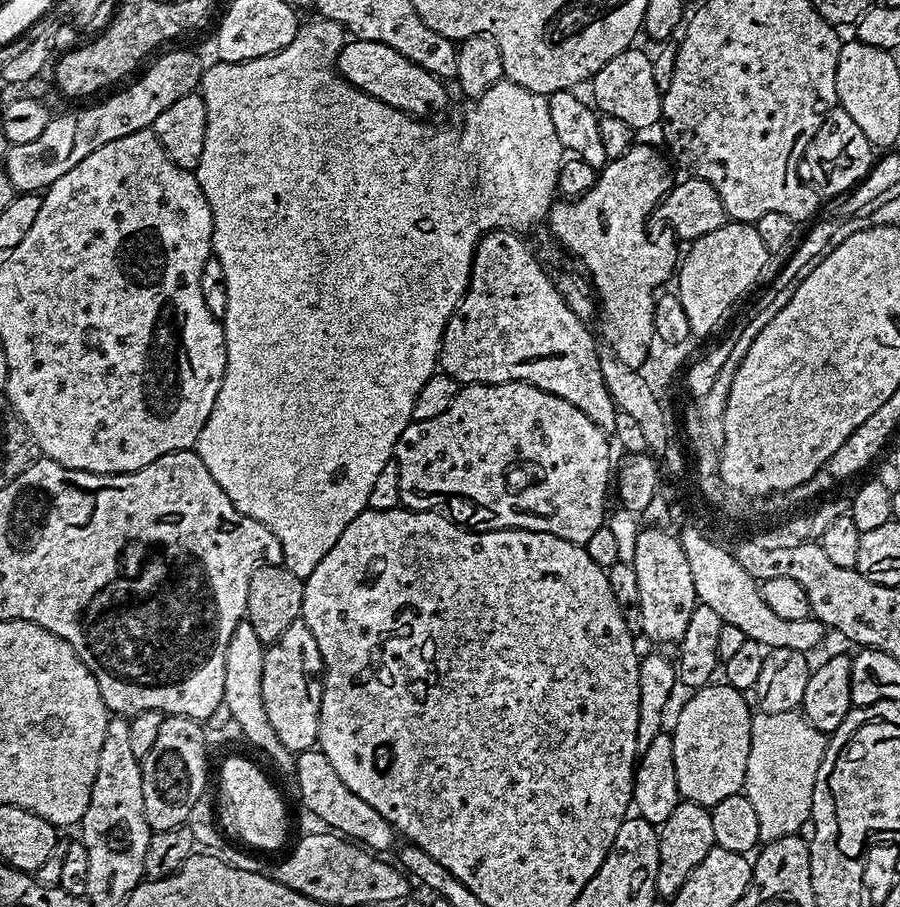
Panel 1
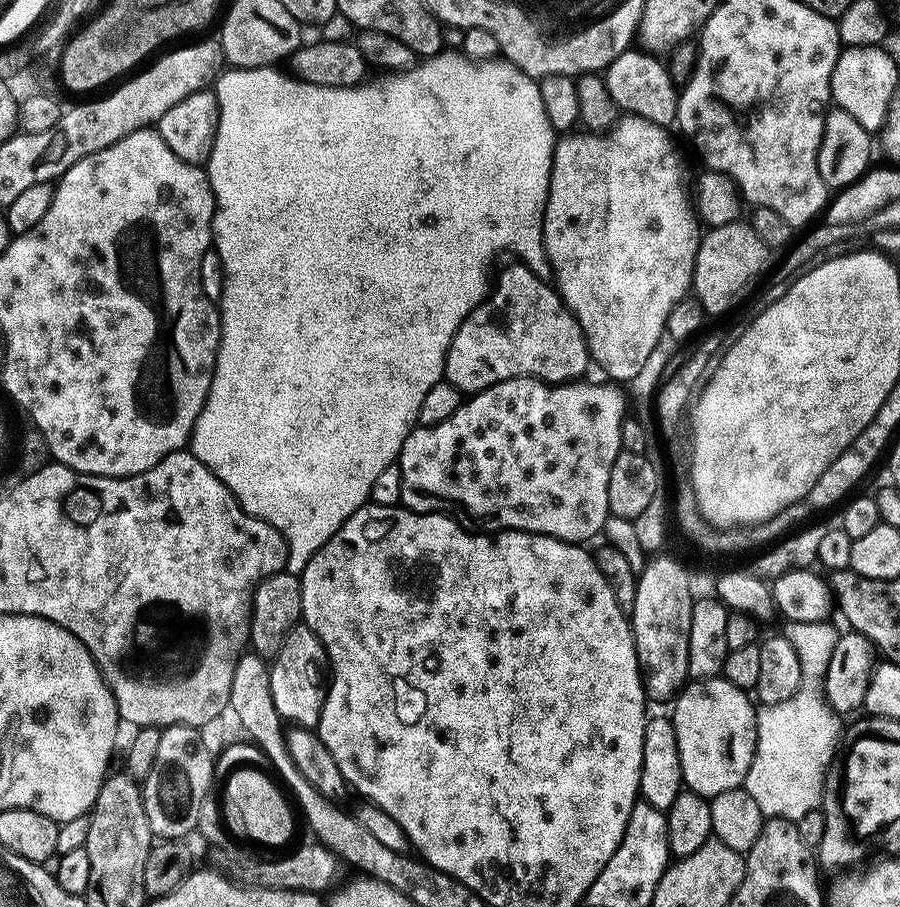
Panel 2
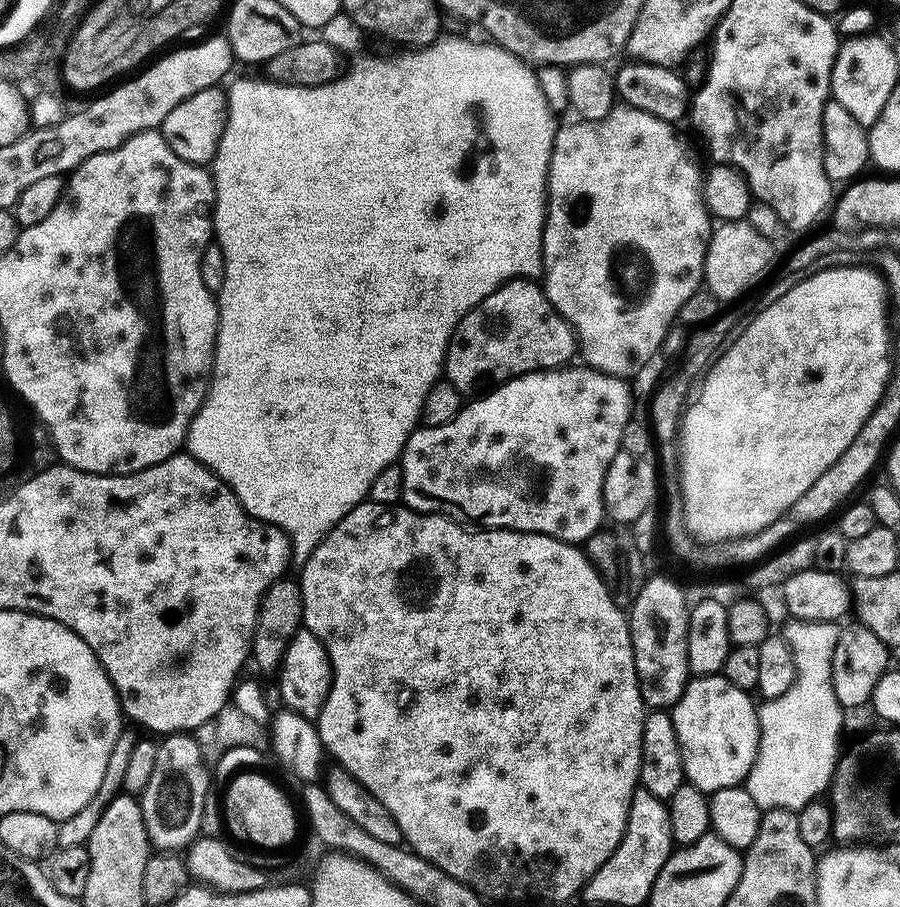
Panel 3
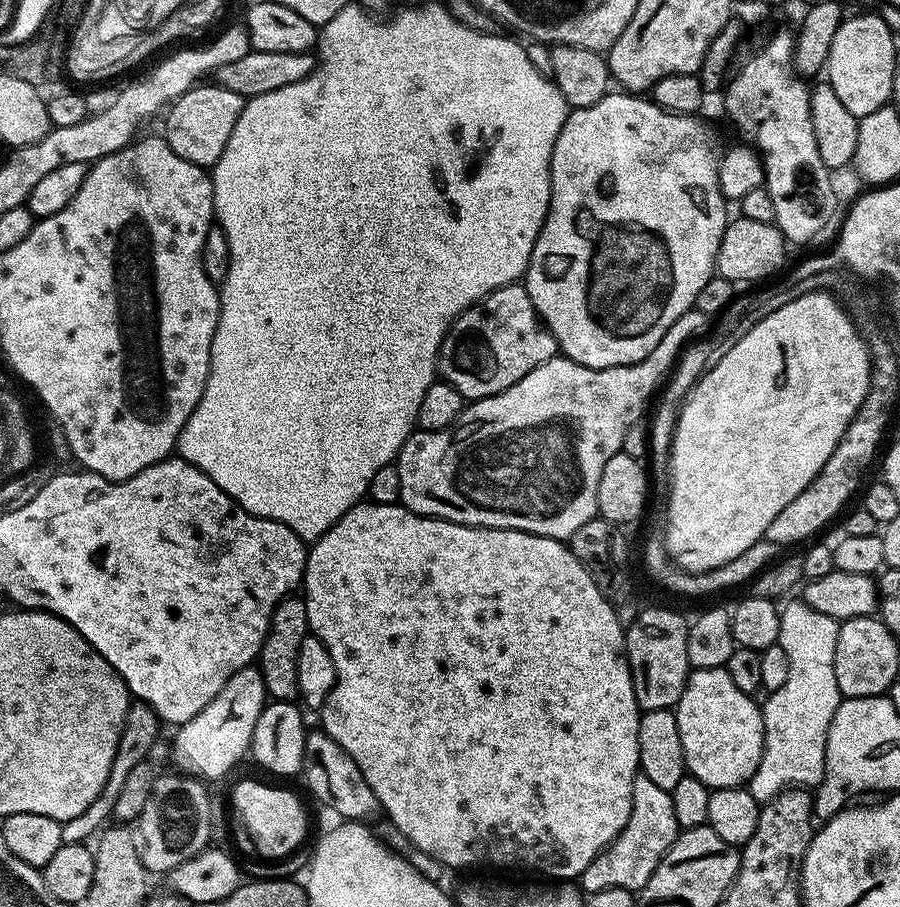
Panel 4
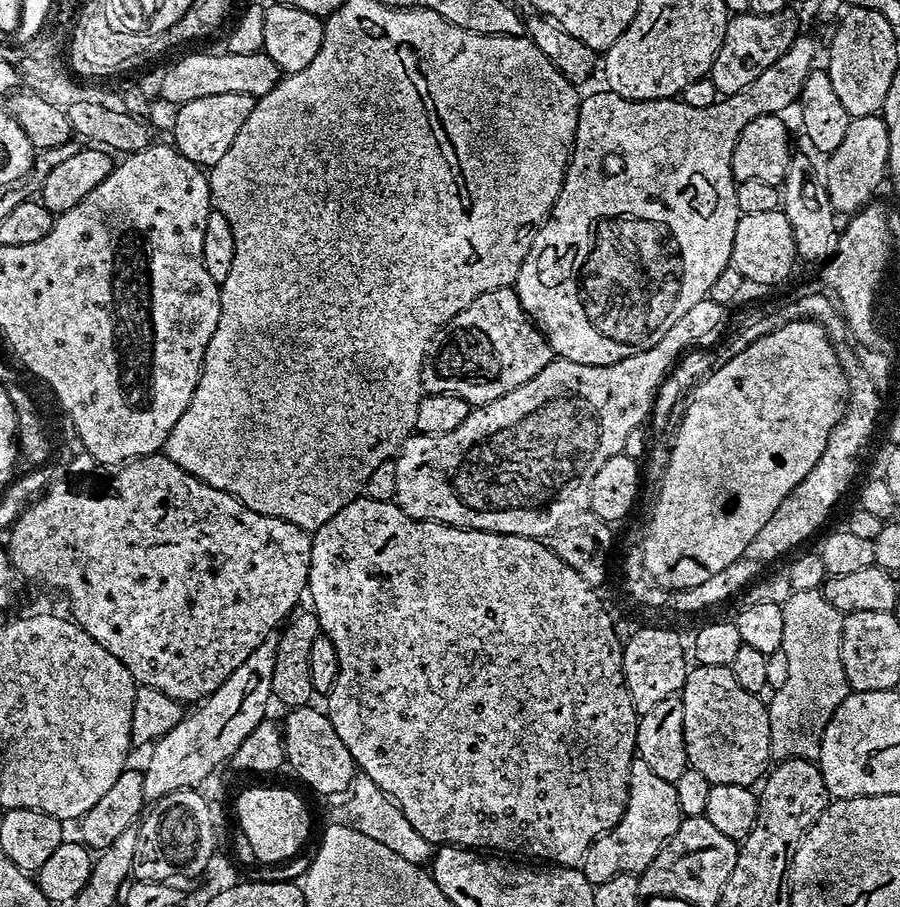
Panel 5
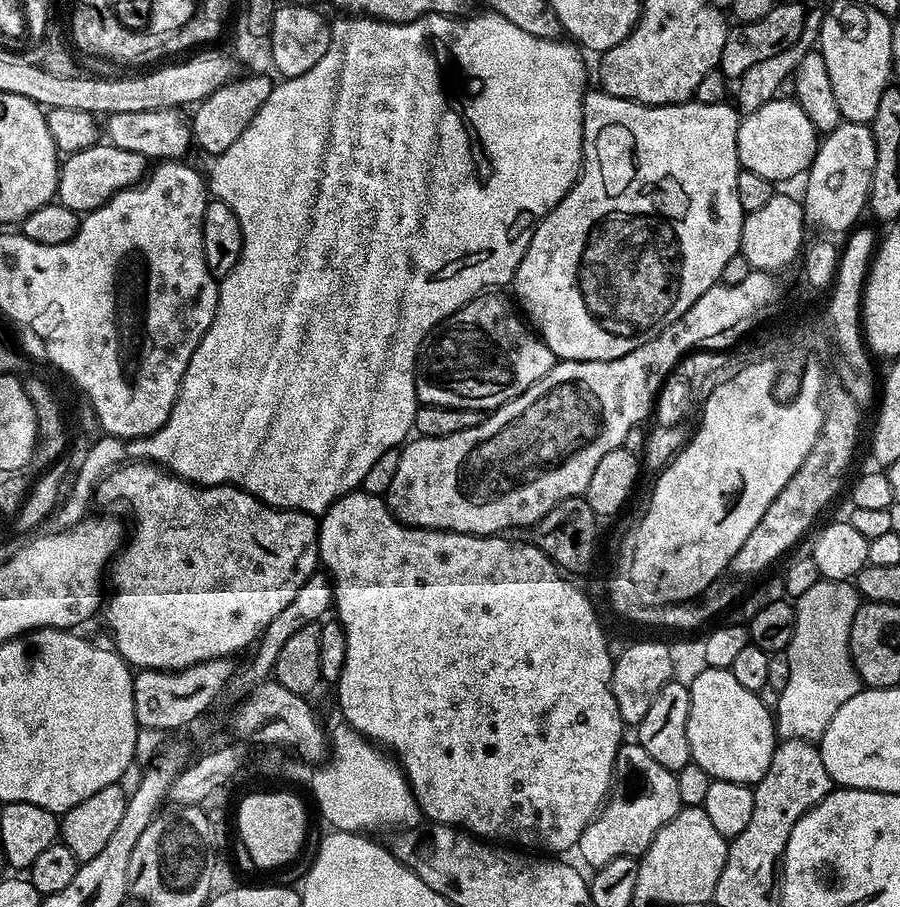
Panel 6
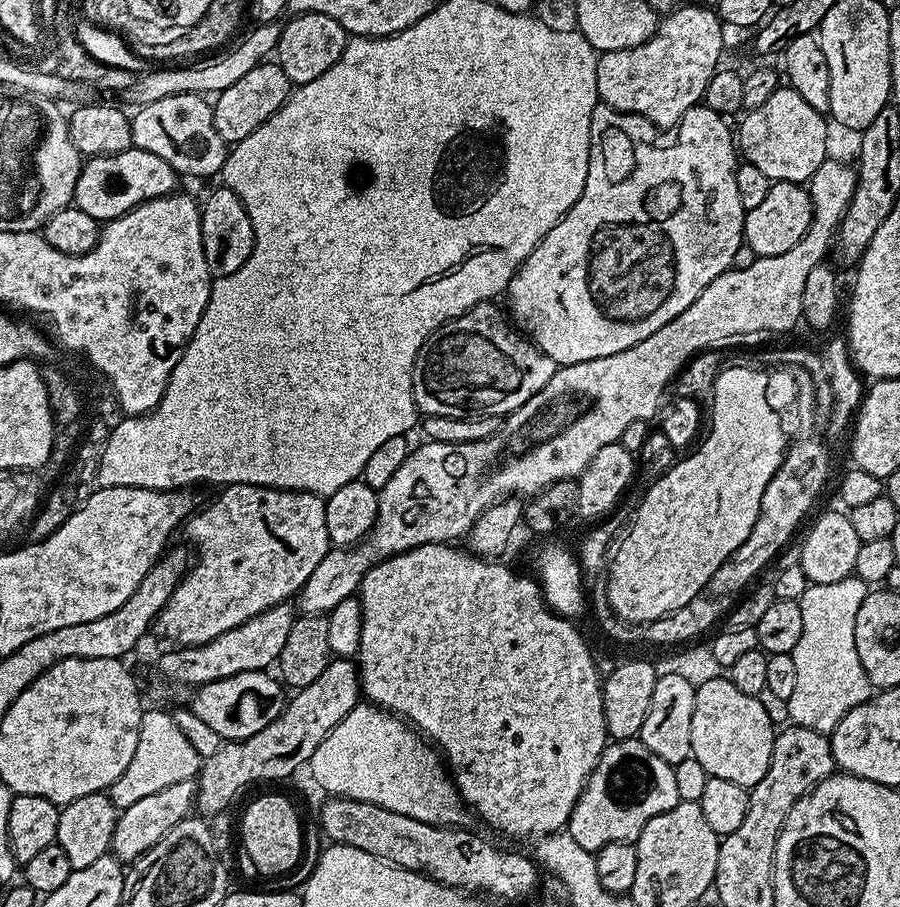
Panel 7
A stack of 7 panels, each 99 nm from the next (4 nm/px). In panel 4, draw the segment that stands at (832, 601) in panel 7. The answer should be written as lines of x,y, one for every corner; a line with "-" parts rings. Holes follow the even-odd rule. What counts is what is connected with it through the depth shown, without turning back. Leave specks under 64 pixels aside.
792,599
787,601
788,605
780,608
780,639
778,641
782,650
786,650
786,658
790,658
790,674
781,688
771,693
767,697
768,701
763,701
764,753
758,762
758,770
754,770
752,779
746,785
754,799
761,802
772,800
786,788
799,786
808,790
820,782
823,778
826,758
827,730
842,699
838,682
834,679
834,646
838,642
840,624
832,616
818,614
818,610
804,603
803,599

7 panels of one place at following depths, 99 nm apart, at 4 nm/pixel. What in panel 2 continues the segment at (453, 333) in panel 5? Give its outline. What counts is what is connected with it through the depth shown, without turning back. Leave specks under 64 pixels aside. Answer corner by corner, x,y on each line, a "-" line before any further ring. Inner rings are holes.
512,262
497,280
495,277
494,284
490,294
458,326
446,354
444,379
449,380
461,394
475,394
519,376
533,376
546,384
579,381
583,377
580,375
590,365
588,344
579,322
564,307
557,289
551,283
539,280
522,262

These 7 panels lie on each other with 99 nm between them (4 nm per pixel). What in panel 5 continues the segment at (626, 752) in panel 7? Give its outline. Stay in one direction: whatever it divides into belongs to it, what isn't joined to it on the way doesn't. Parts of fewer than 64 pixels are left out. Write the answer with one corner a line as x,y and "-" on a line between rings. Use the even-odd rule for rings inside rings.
633,759
628,771
628,797
622,818
586,850
582,861
585,878
595,886
606,882
606,878
614,878
614,874
644,872
646,866
654,862
661,846
670,839
674,830
678,830
681,819
675,784
666,782
666,778
658,778
646,762

